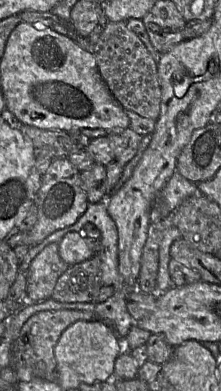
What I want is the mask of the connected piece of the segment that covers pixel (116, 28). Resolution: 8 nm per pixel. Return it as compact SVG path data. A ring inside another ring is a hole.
M109 21L99 40L93 46L93 55L101 78L113 98L125 110L132 111L142 117L157 120L161 107L161 85L158 78L157 60L148 51L142 40L131 31L125 21Z

